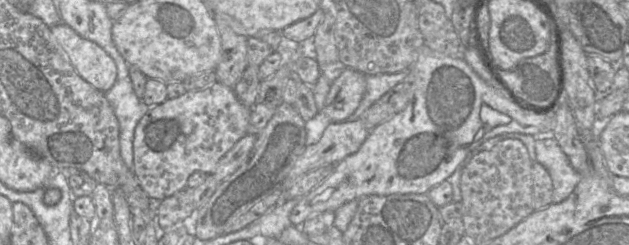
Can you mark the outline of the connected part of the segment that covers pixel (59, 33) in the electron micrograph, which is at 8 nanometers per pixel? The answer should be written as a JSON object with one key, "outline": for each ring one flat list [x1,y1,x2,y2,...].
{"outline":[[63,22,49,27,53,40,58,43,77,73,96,89,106,92,117,79,114,60,96,43,82,38]]}

